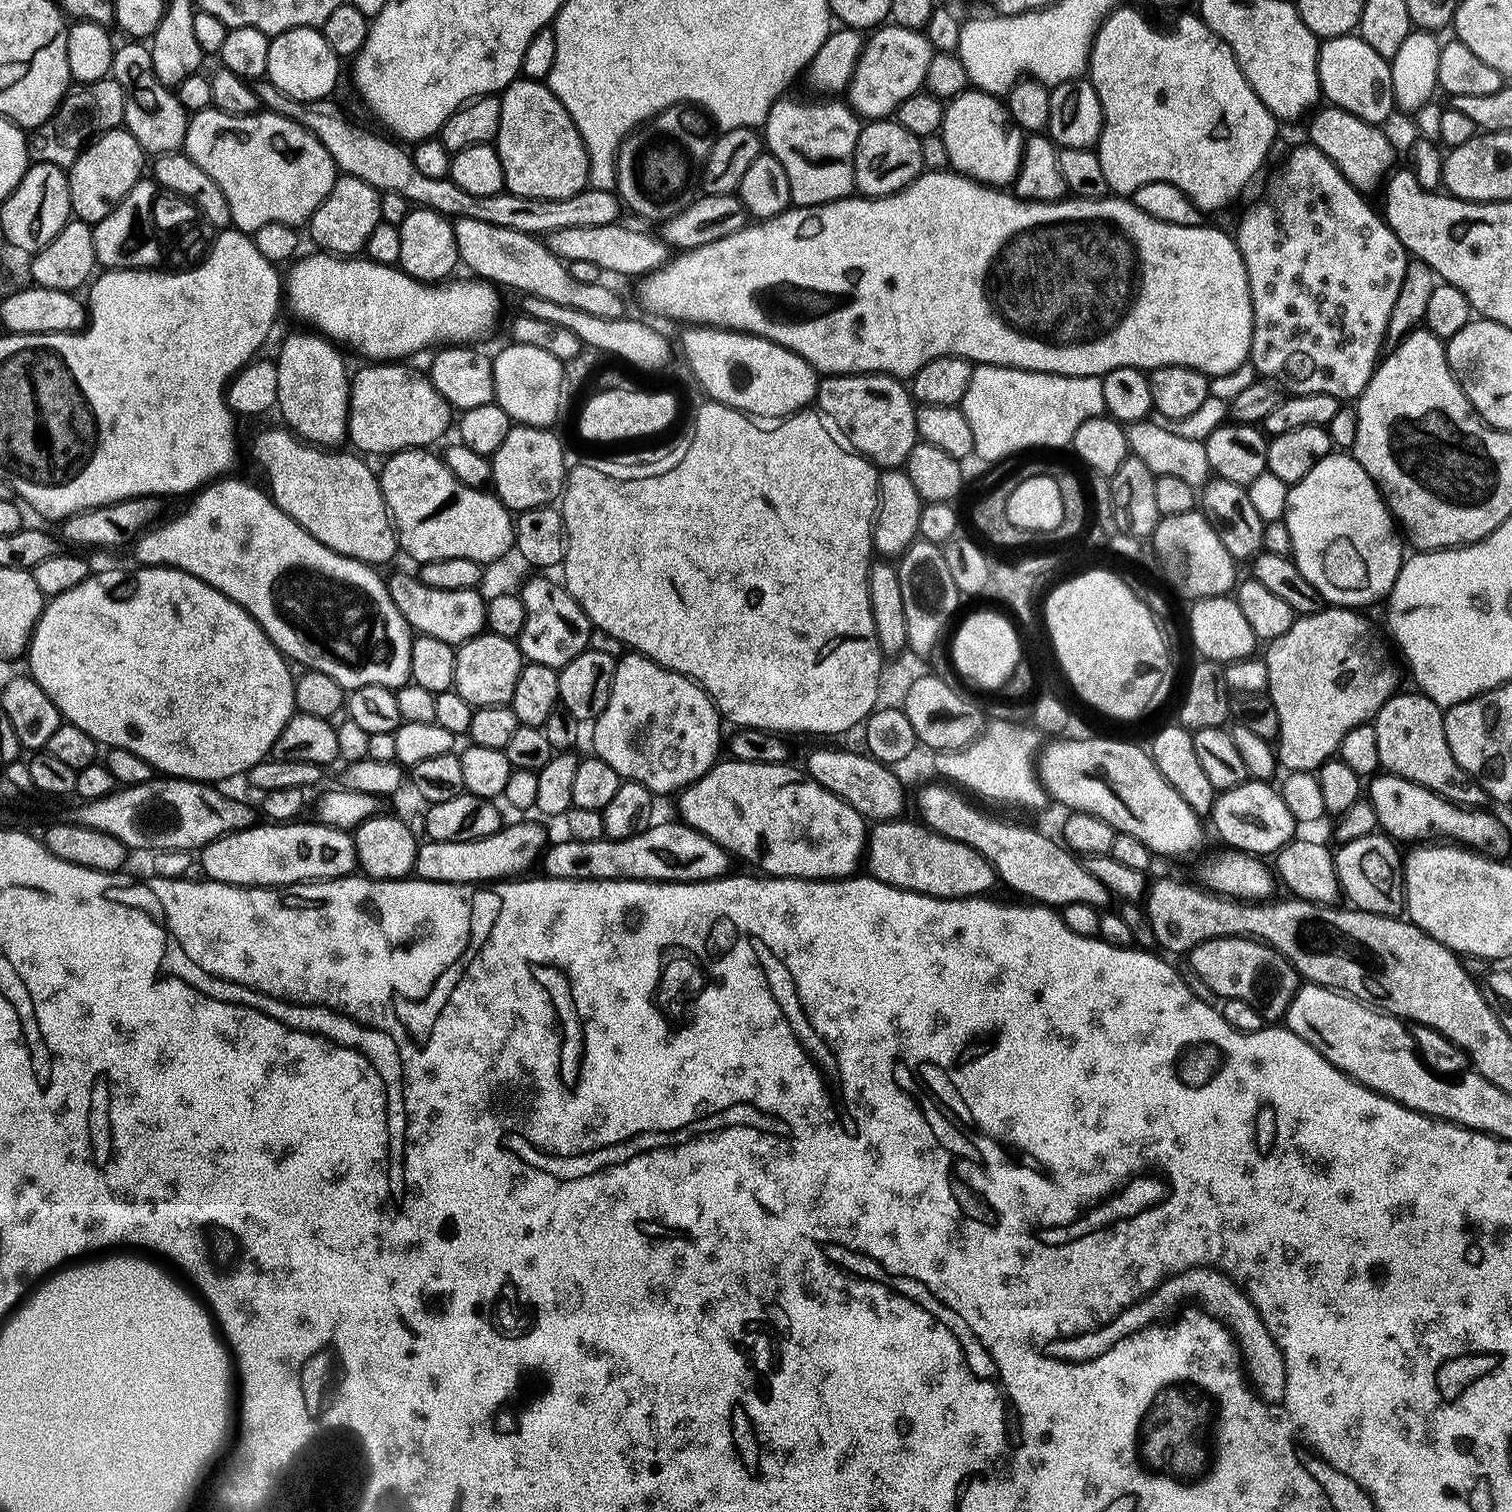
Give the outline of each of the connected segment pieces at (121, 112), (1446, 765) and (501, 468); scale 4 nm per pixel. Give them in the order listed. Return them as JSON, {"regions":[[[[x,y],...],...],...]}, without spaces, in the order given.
{"regions":[[[[115,78],[73,87],[64,97],[60,109],[41,128],[31,133],[28,141],[31,163],[48,163],[50,166],[71,170],[74,162],[78,162],[85,148],[96,137],[104,136],[107,132],[121,131],[125,118],[126,94],[122,94],[122,86],[118,86]]],[[[1401,691],[1392,696],[1374,721],[1374,734],[1378,738],[1380,767],[1389,776],[1414,782],[1460,808],[1483,809],[1489,803],[1482,786],[1454,759],[1450,742],[1446,739],[1445,709],[1430,702],[1419,691]]],[[[514,426],[506,442],[498,447],[492,461],[492,483],[495,495],[513,514],[555,505],[564,495],[570,464],[564,461],[564,444],[547,428]]]]}

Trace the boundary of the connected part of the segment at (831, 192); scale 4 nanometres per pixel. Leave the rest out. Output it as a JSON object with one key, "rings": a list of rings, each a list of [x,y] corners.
{"rings":[[[791,98],[782,99],[774,106],[774,110],[770,110],[770,118],[764,123],[762,129],[762,140],[766,145],[767,155],[778,158],[778,162],[782,162],[782,166],[786,169],[786,175],[790,178],[790,194],[792,195],[792,203],[797,208],[821,208],[827,204],[833,204],[834,202],[851,200],[857,195],[856,175],[854,174],[854,158],[856,157],[856,151],[858,150],[858,138],[860,137],[862,120],[848,102],[842,102],[842,104],[839,104],[838,101],[832,99],[833,98],[821,99],[821,104],[807,104],[804,100],[791,100]]]}

